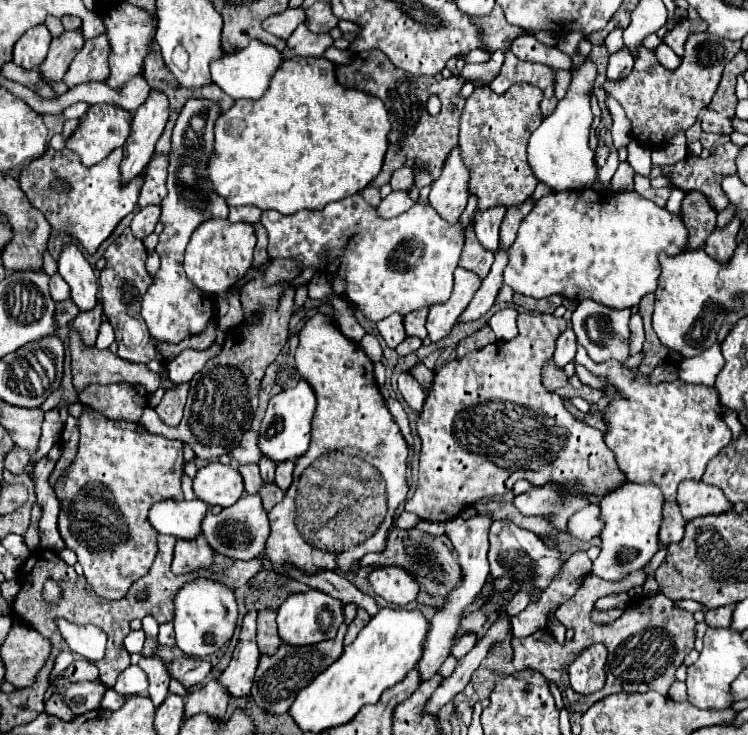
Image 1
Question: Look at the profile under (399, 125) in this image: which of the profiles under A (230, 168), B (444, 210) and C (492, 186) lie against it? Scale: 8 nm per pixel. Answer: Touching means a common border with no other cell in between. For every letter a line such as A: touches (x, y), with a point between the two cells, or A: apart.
A: touches (385, 107)
B: touches (444, 161)
C: touches (459, 122)

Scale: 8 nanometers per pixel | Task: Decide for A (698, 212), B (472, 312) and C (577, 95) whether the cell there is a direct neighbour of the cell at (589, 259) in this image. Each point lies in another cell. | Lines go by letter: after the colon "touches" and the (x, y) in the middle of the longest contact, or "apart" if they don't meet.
A: touches (687, 230)
B: touches (505, 266)
C: touches (573, 189)

